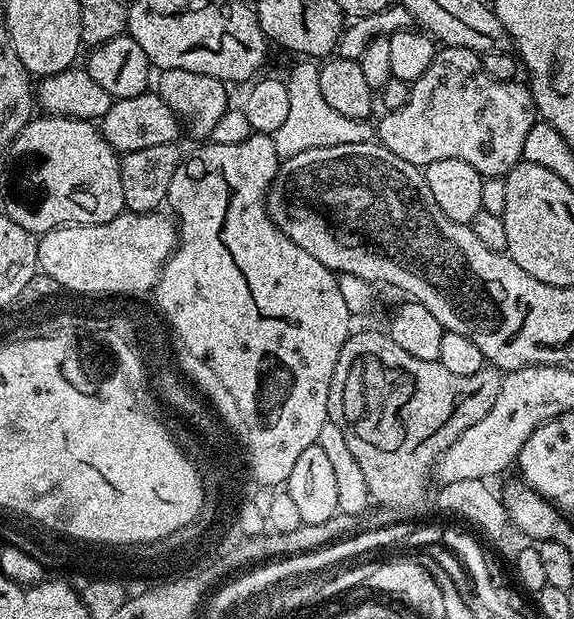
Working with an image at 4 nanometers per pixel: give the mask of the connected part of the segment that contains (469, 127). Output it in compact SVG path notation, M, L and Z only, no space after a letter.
M443 47L435 54L435 62L425 71L425 75L421 75L410 86L411 97L407 101L405 107L401 109L392 109L384 112L383 118L380 119L379 125L377 121L377 137L378 140L389 151L393 151L393 155L401 155L401 159L405 159L409 163L426 167L429 163L433 163L437 159L445 159L446 157L461 157L464 159L474 158L474 153L479 149L479 129L487 129L487 169L485 173L487 177L506 178L507 173L515 165L523 160L523 148L525 147L525 138L528 137L529 131L534 127L537 120L537 110L535 108L535 100L531 94L530 88L526 84L519 85L518 80L513 81L495 81L489 75L489 71L483 69L483 58L478 53L469 51L468 49L453 49Z

